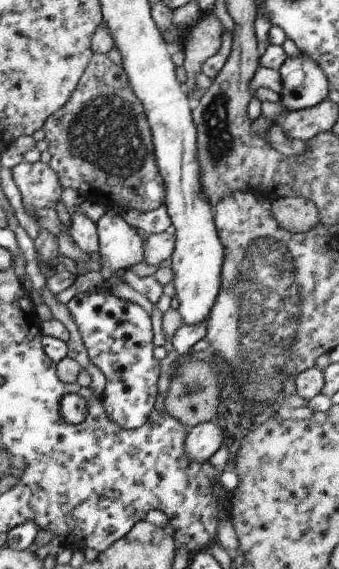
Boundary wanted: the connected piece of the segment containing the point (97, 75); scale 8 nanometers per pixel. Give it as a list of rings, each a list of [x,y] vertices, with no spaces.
[[[106,53],[93,55],[69,102],[49,116],[43,129],[51,154],[49,165],[57,172],[64,188],[73,188],[86,201],[102,203],[108,212],[121,216],[130,210],[147,213],[165,204],[168,193],[157,167],[153,133],[145,107],[133,91],[125,69],[116,65]]]

